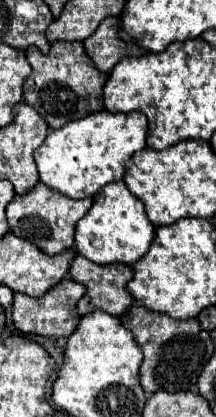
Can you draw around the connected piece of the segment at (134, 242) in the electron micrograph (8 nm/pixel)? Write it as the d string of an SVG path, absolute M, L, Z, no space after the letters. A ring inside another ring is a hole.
M121 180L101 188L101 192L93 198L91 210L79 220L75 230L77 252L95 264L135 264L149 250L153 240L155 226L149 222L143 202L135 198Z

